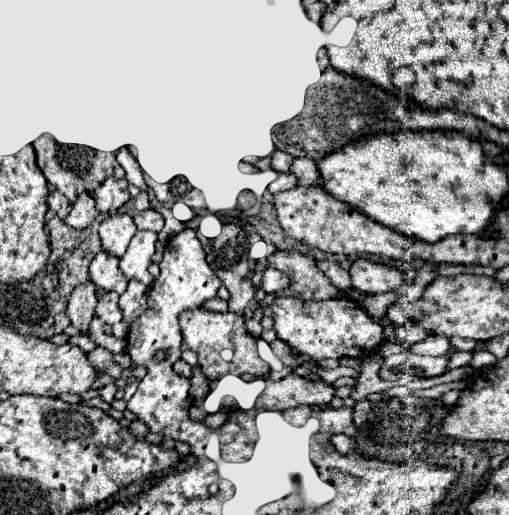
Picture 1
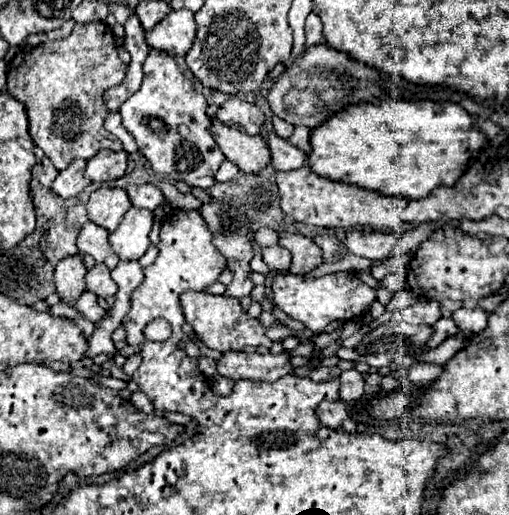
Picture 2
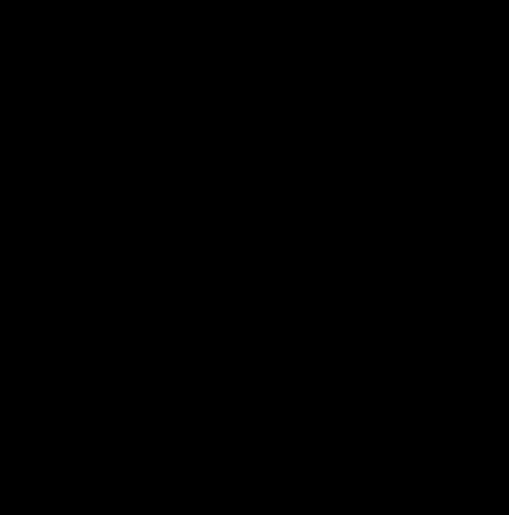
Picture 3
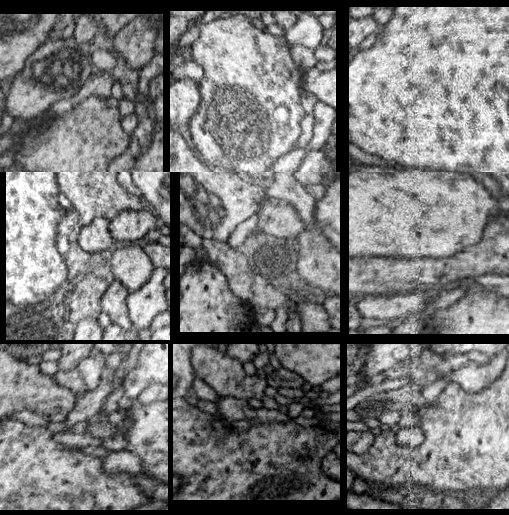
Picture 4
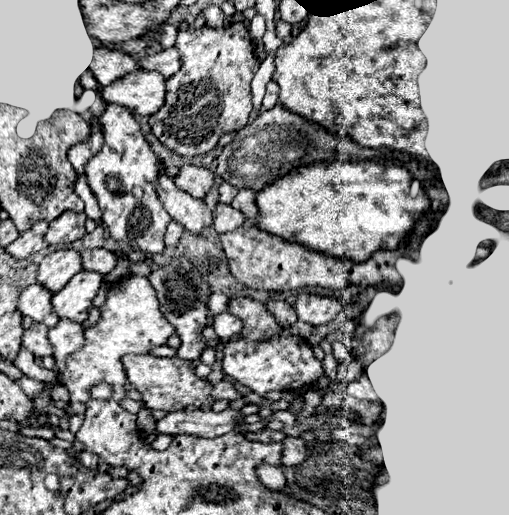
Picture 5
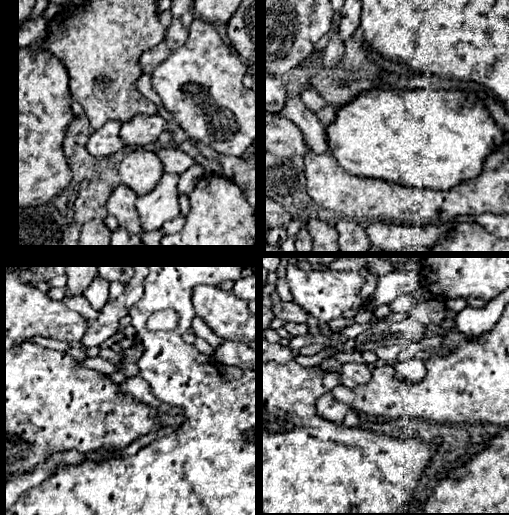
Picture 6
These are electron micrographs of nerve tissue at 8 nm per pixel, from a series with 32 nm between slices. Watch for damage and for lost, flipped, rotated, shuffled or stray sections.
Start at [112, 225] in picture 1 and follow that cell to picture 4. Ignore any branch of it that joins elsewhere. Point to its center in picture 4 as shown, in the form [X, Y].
[131, 266]

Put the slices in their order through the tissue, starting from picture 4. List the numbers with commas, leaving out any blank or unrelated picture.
4, 6, 2, 5, 1

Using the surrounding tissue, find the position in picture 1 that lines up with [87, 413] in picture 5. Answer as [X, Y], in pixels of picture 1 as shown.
[143, 379]

